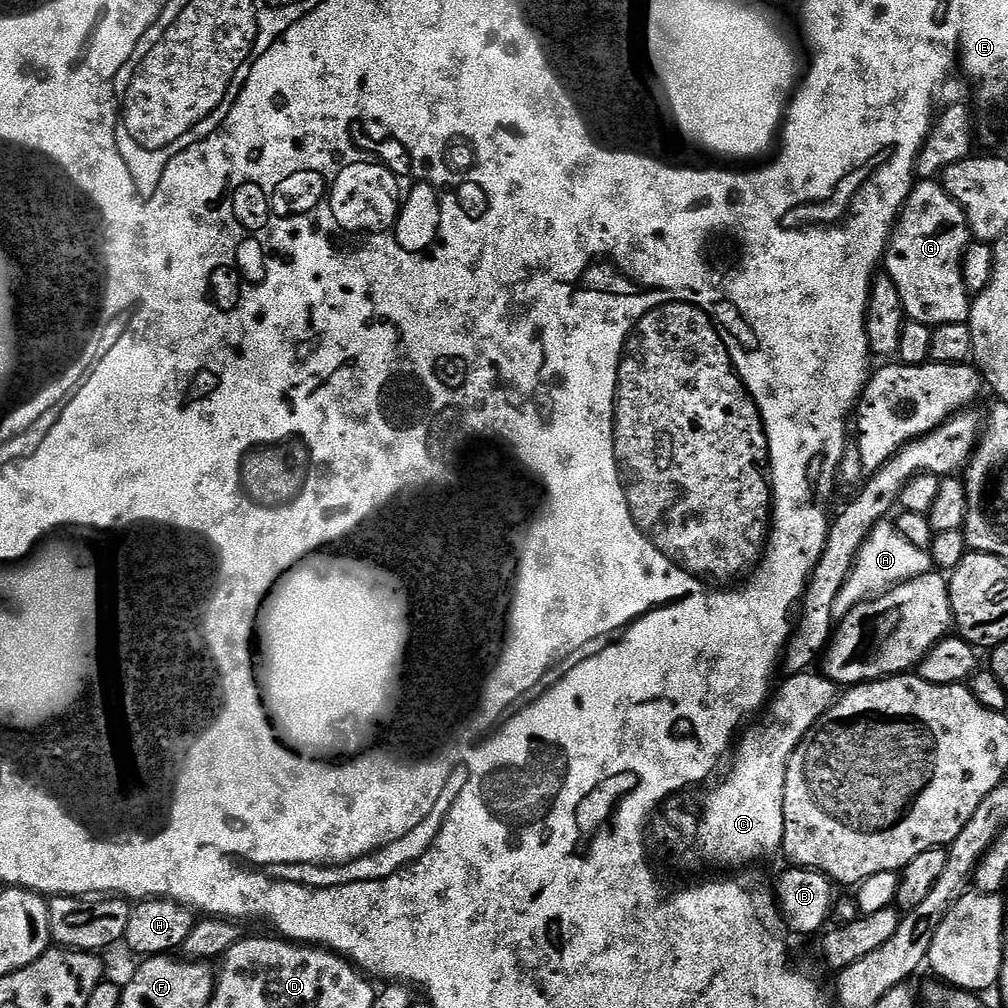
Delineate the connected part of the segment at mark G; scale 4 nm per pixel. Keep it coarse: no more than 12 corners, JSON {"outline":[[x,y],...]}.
{"outline":[[917,179],[883,271],[907,319],[965,323],[966,214]]}

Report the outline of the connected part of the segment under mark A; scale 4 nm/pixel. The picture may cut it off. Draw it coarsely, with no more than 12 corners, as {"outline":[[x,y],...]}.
{"outline":[[881,522],[866,538],[834,614],[843,618],[933,571],[925,549]]}

